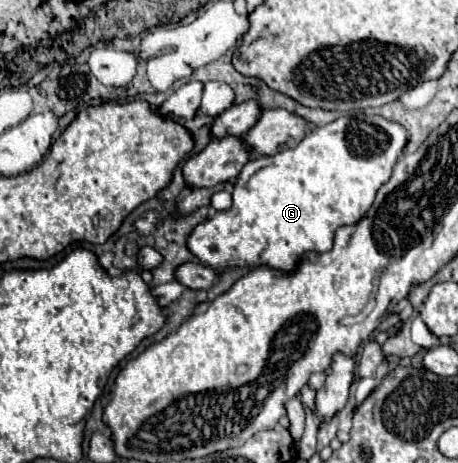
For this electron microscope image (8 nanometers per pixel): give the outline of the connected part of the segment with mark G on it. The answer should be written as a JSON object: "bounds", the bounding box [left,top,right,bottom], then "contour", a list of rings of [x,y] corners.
{"bounds":[187,112,407,272],"contour":[[[363,112],[341,116],[335,122],[309,132],[295,148],[247,162],[233,188],[233,206],[195,226],[187,246],[191,246],[191,254],[211,270],[267,266],[271,270],[293,272],[305,252],[323,254],[331,250],[335,230],[363,218],[371,208],[377,190],[389,180],[391,168],[401,156],[405,142],[407,130],[401,124]]]}

